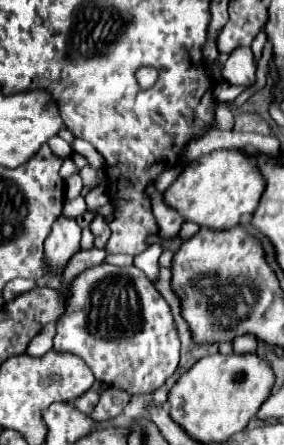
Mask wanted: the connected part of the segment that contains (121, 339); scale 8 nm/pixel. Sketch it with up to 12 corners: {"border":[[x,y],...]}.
{"border":[[141,269],[73,279],[53,351],[141,395],[175,373],[179,335]]}

